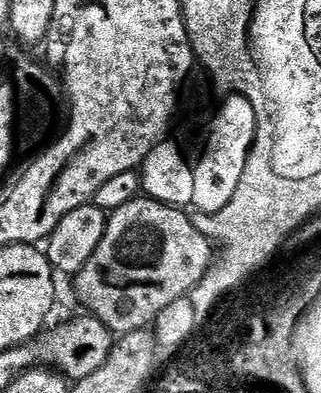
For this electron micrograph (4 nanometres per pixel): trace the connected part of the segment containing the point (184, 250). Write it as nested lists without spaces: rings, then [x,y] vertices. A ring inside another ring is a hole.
[[[141,197],[122,205],[122,209],[108,215],[106,233],[102,233],[102,241],[98,241],[98,249],[94,249],[94,257],[82,265],[75,275],[76,291],[80,299],[89,307],[91,314],[102,325],[110,328],[113,336],[128,335],[132,331],[143,331],[151,328],[156,318],[166,309],[166,305],[174,305],[174,301],[185,298],[189,292],[198,287],[200,281],[213,266],[214,243],[195,228],[193,220],[181,208],[168,207],[157,199]]]

